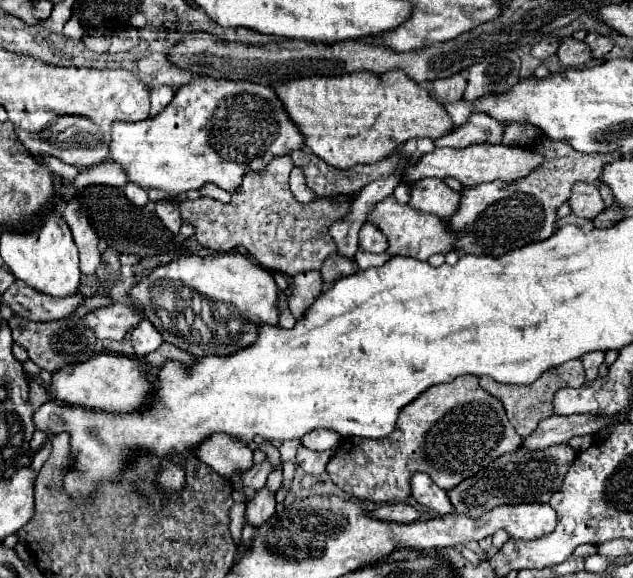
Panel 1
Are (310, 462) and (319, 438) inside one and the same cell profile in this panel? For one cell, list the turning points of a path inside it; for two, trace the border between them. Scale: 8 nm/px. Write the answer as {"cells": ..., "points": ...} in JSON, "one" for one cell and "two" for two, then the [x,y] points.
{"cells":"two","points":[[298,443],[301,443],[304,447],[307,447],[308,449],[311,449],[315,452],[326,452],[330,449],[335,448]]}

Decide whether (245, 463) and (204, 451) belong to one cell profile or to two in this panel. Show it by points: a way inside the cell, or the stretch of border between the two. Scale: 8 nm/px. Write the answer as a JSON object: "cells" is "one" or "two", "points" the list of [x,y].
{"cells":"one","points":[[223,463]]}

